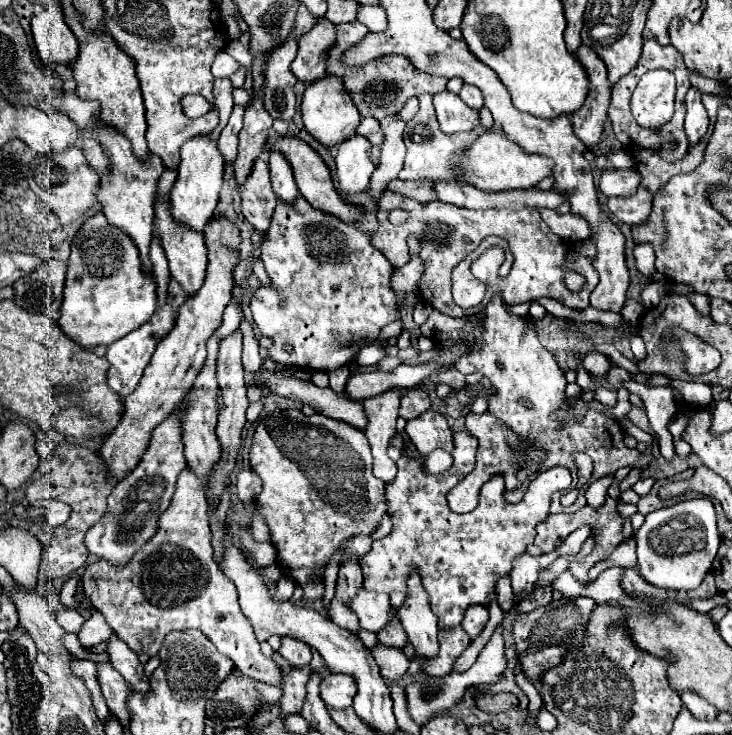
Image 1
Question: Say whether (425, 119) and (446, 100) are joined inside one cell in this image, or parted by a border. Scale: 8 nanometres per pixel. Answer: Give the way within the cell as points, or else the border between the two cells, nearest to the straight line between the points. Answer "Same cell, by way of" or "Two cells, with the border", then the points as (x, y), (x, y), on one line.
Two cells, with the border (433, 97), (433, 107), (435, 108), (442, 132), (446, 134), (471, 132), (474, 128), (481, 125)

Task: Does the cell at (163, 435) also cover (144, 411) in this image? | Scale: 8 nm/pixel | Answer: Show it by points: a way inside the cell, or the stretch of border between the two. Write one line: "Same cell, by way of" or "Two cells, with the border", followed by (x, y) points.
Two cells, with the border (127, 476), (140, 463), (141, 457), (148, 449), (153, 429), (160, 425), (161, 421), (164, 421), (171, 413), (178, 412)

